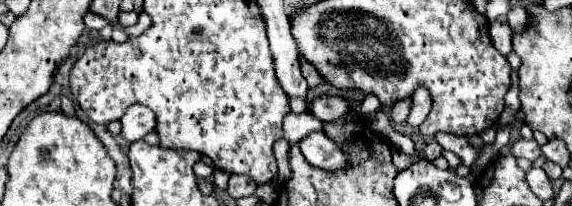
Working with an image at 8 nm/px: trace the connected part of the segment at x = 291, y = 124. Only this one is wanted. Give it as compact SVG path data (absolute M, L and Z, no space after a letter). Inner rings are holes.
M290 113L288 119L284 119L284 139L294 145L300 143L308 133L322 131L323 123L320 119L316 119L312 113L300 113L294 115Z

